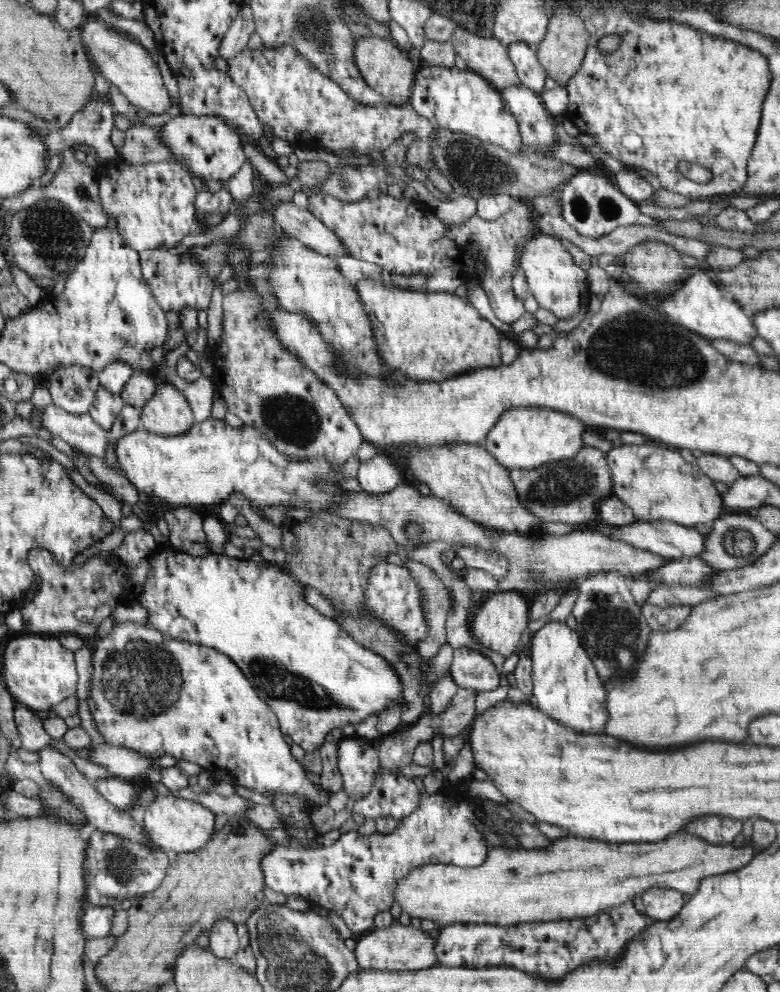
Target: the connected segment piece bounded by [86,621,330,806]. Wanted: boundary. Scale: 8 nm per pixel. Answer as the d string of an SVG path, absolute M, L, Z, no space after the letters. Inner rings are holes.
M132 621L116 624L107 636L99 637L91 653L93 671L90 679L89 697L86 699L86 702L90 709L92 722L96 724L100 736L103 736L109 745L126 747L152 757L171 756L178 761L195 762L204 768L214 784L224 780L233 784L234 788L236 786L245 786L246 788L250 788L250 790L254 790L254 792L259 792L268 797L272 793L288 793L288 795L306 797L309 802L317 806L327 804L330 793L321 787L316 788L306 777L306 771L302 769L304 765L298 762L292 753L290 753L290 741L281 731L278 718L274 715L271 708L258 696L258 693L254 690L254 686L250 684L242 669L226 654L204 645L176 640L167 636L167 634L162 634L149 623L136 623Z

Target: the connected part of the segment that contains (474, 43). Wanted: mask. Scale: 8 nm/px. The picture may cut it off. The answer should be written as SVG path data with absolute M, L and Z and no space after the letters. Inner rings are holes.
M459 26L450 43L454 52L465 60L468 70L486 78L499 92L508 86L522 85L507 47L498 39L476 36Z

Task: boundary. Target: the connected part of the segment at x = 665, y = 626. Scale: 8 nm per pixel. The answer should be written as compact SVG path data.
M645 602L641 613L651 629L656 631L671 631L677 629L691 612L690 605L672 605L668 607L654 606Z

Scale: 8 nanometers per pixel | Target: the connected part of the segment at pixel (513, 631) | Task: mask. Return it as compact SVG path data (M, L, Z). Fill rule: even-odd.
M500 591L484 598L470 621L471 634L484 648L509 656L518 648L524 630L528 628L528 602L516 591Z

